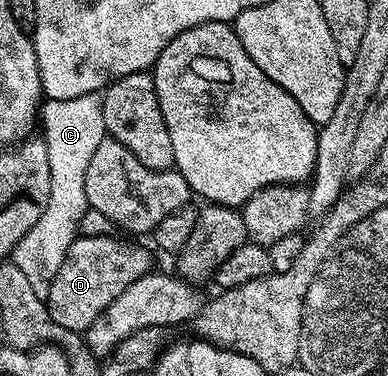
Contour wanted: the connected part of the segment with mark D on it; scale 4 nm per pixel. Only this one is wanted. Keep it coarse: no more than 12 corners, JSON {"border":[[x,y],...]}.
{"border":[[117,236],[74,238],[44,298],[60,327],[96,315],[151,272]]}

